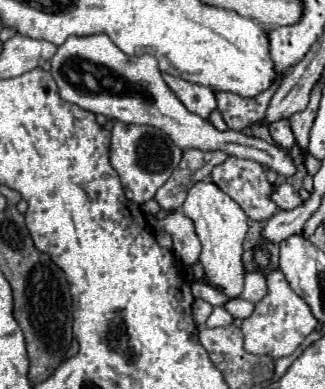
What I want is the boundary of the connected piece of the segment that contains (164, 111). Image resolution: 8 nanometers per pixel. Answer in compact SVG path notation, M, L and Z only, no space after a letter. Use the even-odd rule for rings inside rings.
M84 35L84 37L68 37L66 43L62 43L52 57L52 77L58 85L58 93L64 101L74 103L90 113L106 115L108 119L116 119L122 123L136 123L136 125L152 125L156 129L162 129L182 151L186 149L220 149L228 155L252 159L258 161L264 167L270 167L278 175L290 177L294 173L294 163L290 161L288 153L282 147L270 145L262 139L248 137L240 131L216 131L216 127L210 121L204 121L202 117L188 113L186 107L180 103L180 99L170 91L170 87L162 81L162 75L158 71L158 63L152 55L140 55L130 57L122 53L108 35ZM102 67L118 79L124 87L122 91L112 91L110 87L102 85Z

